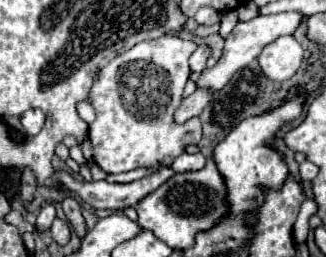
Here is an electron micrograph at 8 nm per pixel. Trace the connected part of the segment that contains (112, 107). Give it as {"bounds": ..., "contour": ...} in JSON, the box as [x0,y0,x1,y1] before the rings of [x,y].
{"bounds":[89,34,201,174],"contour":[[[165,34],[135,44],[97,72],[89,92],[89,100],[97,112],[97,118],[89,124],[89,140],[93,144],[95,164],[107,174],[129,172],[143,166],[171,166],[187,144],[201,140],[197,118],[183,126],[175,126],[173,122],[173,112],[181,102],[183,88],[191,74],[187,60],[195,48],[195,42]]]}

